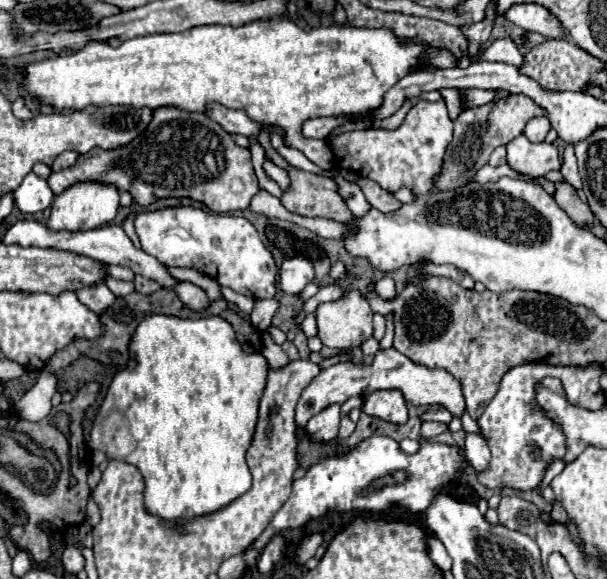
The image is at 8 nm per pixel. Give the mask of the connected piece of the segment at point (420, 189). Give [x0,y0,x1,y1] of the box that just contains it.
[330,101,454,195]

